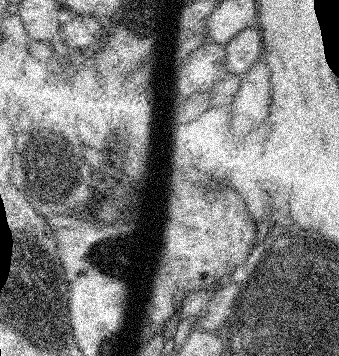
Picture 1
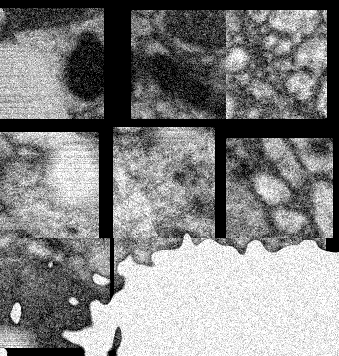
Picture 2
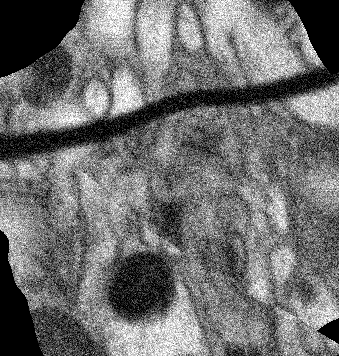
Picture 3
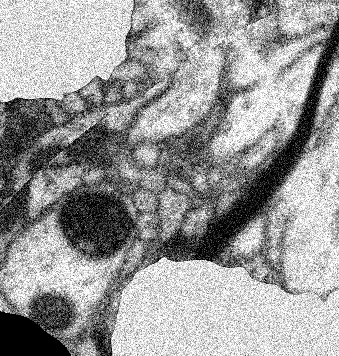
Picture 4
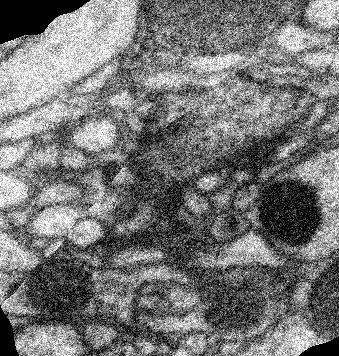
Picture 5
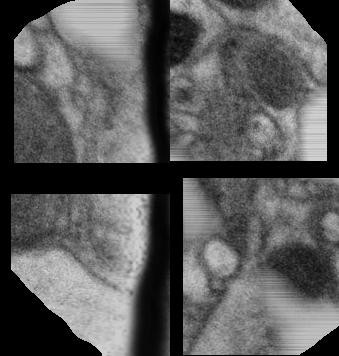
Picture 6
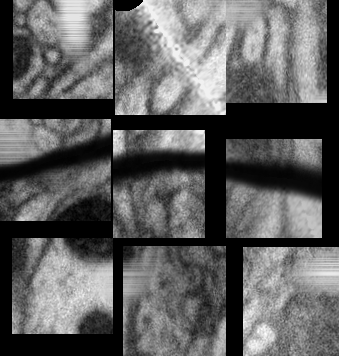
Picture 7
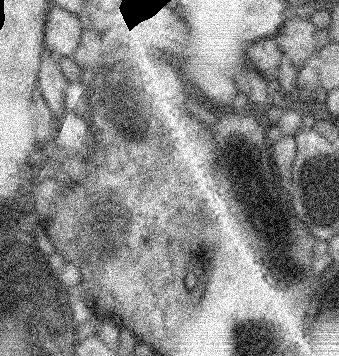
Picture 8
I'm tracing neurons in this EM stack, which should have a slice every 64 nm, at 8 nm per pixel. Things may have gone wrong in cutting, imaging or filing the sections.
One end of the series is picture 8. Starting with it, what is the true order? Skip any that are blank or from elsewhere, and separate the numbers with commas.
8, 2, 1, 6, 5, 3, 4, 7

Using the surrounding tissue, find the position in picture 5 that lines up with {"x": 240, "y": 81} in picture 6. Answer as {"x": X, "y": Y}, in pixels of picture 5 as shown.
{"x": 238, "y": 279}

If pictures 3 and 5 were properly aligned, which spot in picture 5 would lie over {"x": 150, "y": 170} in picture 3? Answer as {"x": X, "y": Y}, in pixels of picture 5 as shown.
{"x": 200, "y": 169}

